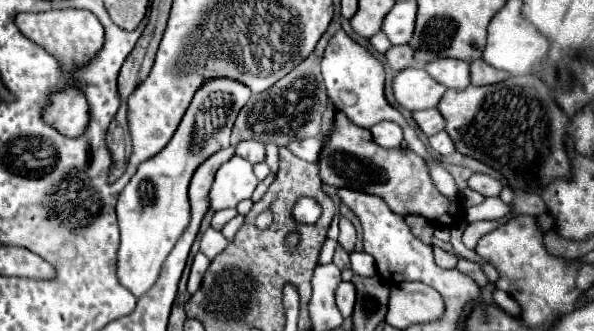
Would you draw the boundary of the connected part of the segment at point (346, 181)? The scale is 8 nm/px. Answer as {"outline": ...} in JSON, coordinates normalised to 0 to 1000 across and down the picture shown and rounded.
{"outline":[[[571,332],[564,338],[564,399],[544,417],[544,459],[534,495],[537,495],[537,538],[544,556],[641,592],[655,616],[655,628],[668,647],[709,647],[719,665],[746,683],[763,683],[779,665],[776,610],[759,610],[732,568],[722,532],[722,508],[709,471],[702,471],[689,447],[648,453],[635,441],[621,393],[594,375]]]}

